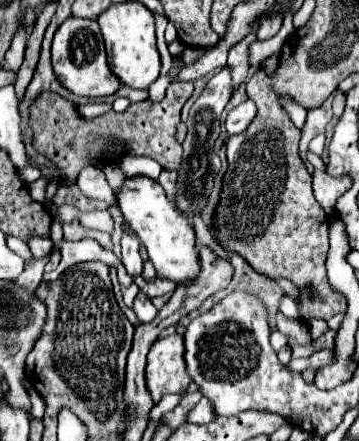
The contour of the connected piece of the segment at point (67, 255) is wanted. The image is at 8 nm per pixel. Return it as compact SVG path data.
M53 220L50 226L50 238L58 245L58 251L62 255L60 265L51 272L43 274L43 281L52 282L60 277L60 273L76 263L84 263L84 261L102 261L110 267L117 269L118 281L128 287L132 285L133 279L128 275L126 269L123 268L122 262L116 259L116 255L110 249L104 249L98 241L94 239L80 239L80 241L66 241L63 238L62 225Z

